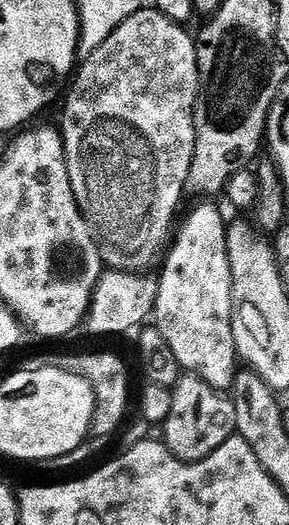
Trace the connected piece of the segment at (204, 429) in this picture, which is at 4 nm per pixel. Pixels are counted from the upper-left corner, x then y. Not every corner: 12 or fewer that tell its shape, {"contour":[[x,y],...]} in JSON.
{"contour":[[198,376],[172,384],[160,439],[189,464],[236,432],[229,395]]}

